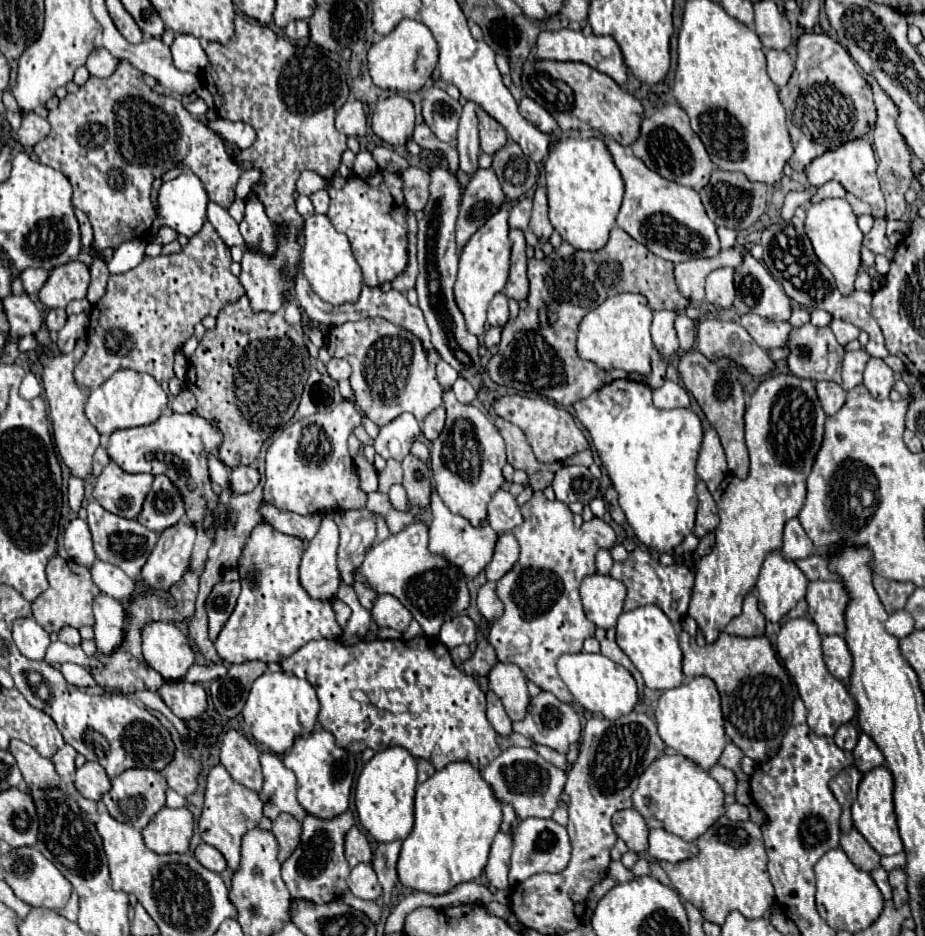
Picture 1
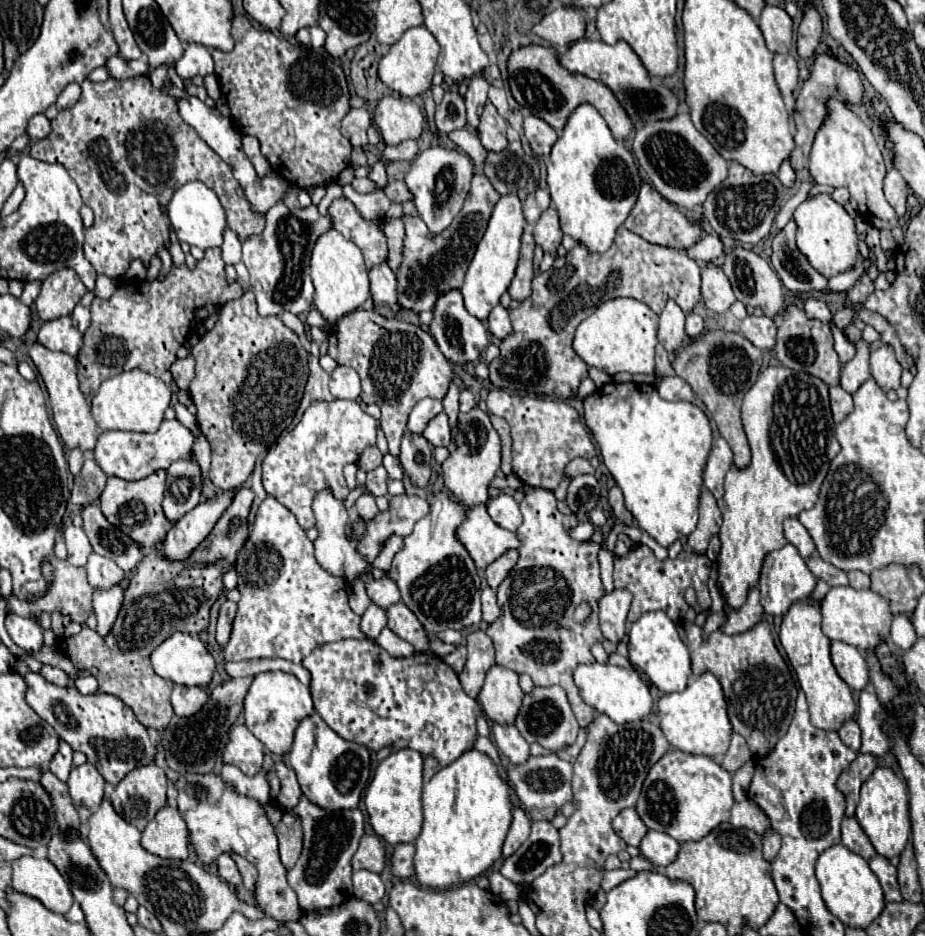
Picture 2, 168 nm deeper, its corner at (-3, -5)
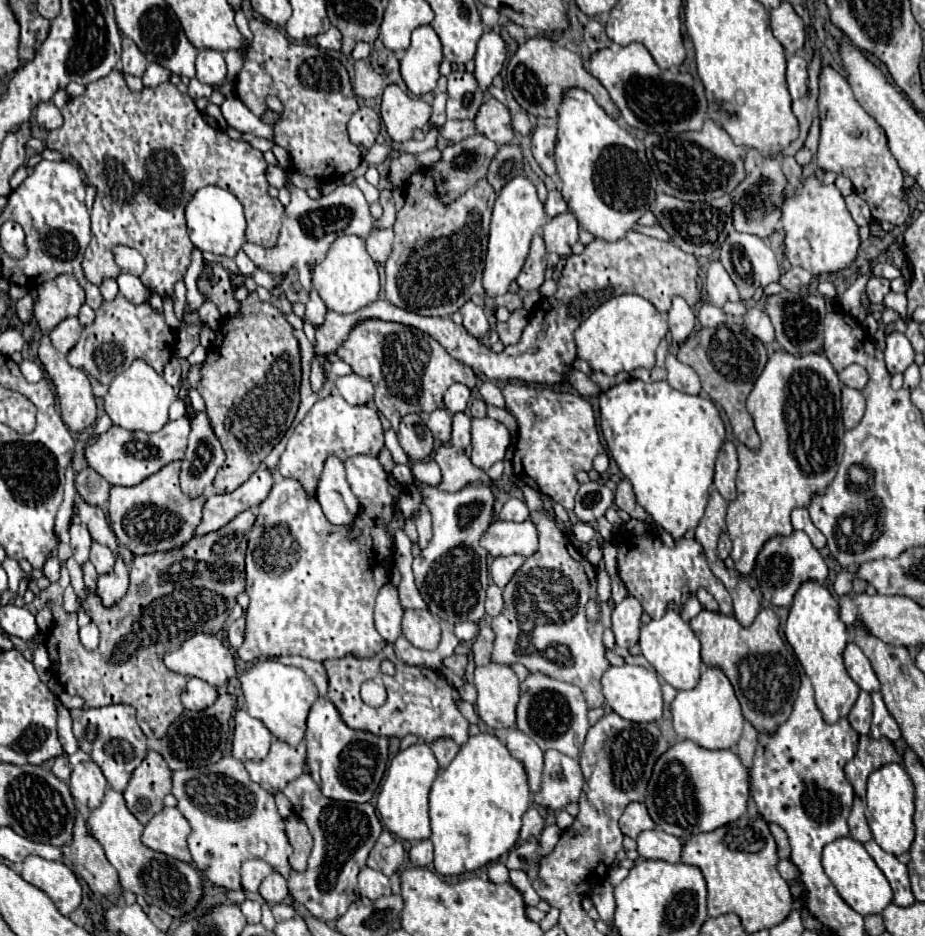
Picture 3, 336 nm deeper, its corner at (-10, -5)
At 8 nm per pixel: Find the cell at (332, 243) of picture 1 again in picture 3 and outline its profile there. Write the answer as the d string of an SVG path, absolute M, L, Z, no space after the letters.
M342 235L338 237L332 247L328 249L328 255L322 263L316 265L312 285L326 303L330 311L336 313L356 313L358 309L374 303L380 293L380 279L378 279L378 265L372 261L372 257L366 251L366 243L360 237L354 235Z

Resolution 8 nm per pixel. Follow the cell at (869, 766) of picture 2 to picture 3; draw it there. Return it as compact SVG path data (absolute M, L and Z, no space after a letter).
M866 735L866 737L860 737L858 751L854 759L846 763L844 773L846 773L848 783L854 787L854 793L860 799L864 799L868 775L886 763L898 763L898 761L900 761L900 755L896 753L890 741L886 741L884 737L872 739Z

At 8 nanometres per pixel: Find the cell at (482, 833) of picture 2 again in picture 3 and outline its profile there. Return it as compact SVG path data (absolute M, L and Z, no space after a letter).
M496 735L470 737L454 761L438 773L430 789L434 871L444 877L458 877L496 861L518 841L522 815L528 807L530 789L522 763L510 757Z

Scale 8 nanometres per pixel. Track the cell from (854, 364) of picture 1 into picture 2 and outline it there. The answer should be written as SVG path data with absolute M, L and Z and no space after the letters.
M857 341L857 355L847 361L841 369L841 387L847 391L847 393L855 393L863 381L867 381L871 377L869 373L869 343L867 341Z

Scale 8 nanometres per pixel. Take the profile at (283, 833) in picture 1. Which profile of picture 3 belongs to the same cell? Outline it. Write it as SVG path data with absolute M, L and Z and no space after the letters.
M290 815L286 819L286 837L292 845L292 855L290 855L290 865L296 871L306 869L306 861L312 851L312 835L306 827L306 823L298 815Z

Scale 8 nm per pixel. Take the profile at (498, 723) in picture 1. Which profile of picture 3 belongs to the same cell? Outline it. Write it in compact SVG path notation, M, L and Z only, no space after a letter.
M508 729L506 747L510 749L510 755L524 765L530 791L536 793L540 789L540 773L544 763L542 749L538 749L538 745L530 741L530 737L526 737L526 733L522 733L520 729Z

